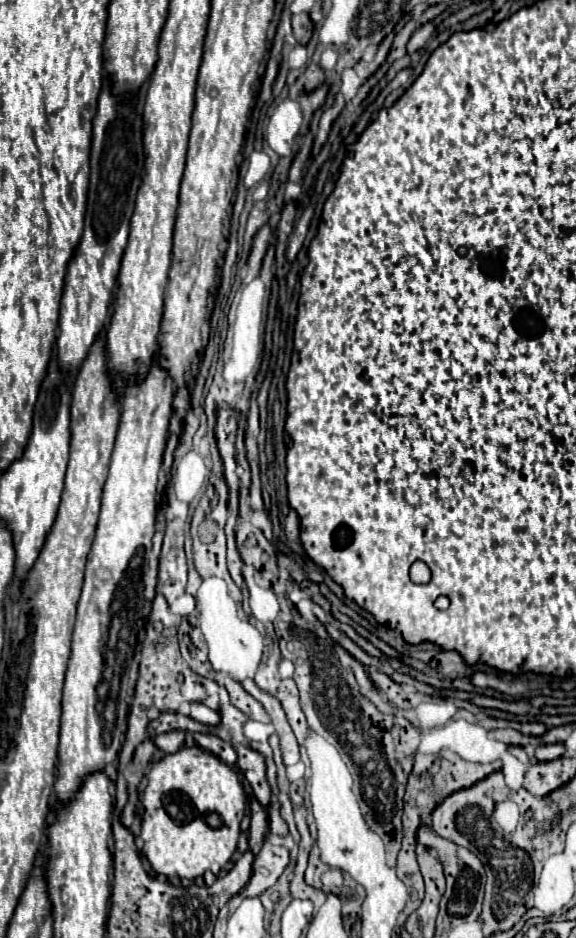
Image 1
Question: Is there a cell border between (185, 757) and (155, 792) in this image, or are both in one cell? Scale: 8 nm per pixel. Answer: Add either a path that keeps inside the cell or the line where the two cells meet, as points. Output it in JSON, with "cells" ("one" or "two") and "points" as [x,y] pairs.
{"cells":"one","points":[[158,777]]}

